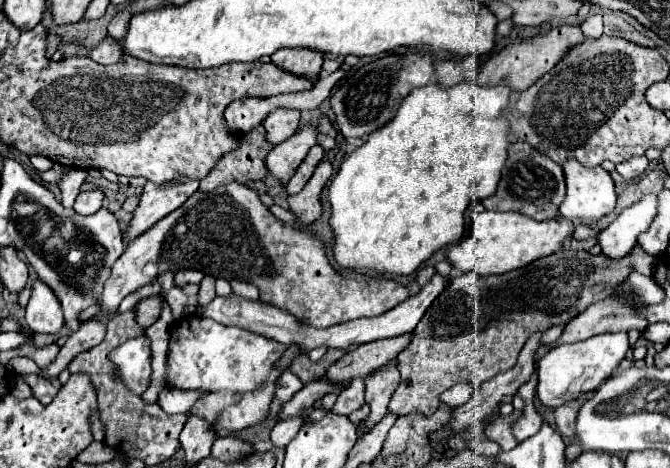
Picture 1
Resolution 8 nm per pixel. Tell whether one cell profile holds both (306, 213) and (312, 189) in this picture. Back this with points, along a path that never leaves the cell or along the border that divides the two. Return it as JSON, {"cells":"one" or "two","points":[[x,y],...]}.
{"cells":"one","points":[[309,202]]}

